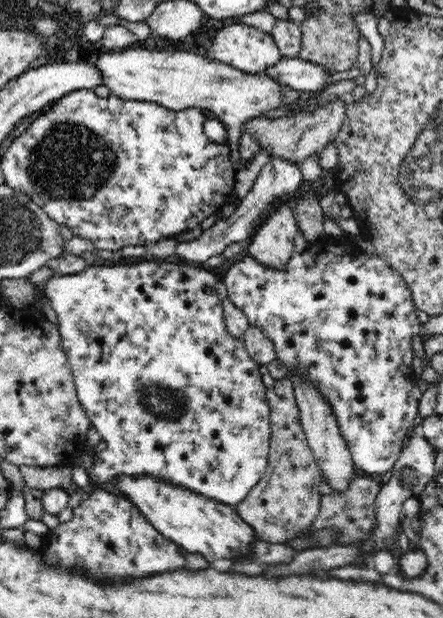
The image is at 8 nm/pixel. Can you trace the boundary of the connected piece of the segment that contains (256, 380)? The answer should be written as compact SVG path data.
M174 259L161 263L139 262L134 265L99 261L96 265L88 265L82 273L51 277L45 281L44 298L48 299L57 313L61 344L72 368L77 396L86 410L91 425L106 441L106 449L93 456L91 467L93 476L106 487L110 486L116 477L122 475L132 477L151 475L234 508L262 479L268 465L271 440L267 388L262 383L259 371L261 365L250 357L242 339L228 333L224 320L223 300L216 290L216 281L212 271L191 267Z

